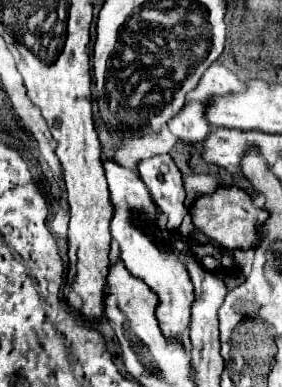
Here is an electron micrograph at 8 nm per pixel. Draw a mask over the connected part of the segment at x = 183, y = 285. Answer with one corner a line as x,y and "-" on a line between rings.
111,160
105,162
107,182
111,190
111,202
115,208
113,220
111,220
111,236
117,240
121,250
121,260
125,262
127,270
145,280
149,288
159,296
157,306
157,320
165,336
181,336
181,332
189,326
191,320
191,306
193,306
193,284
189,280
185,264
179,260
177,252
171,248
171,244
149,232
151,226
157,226
159,220
159,208
155,206
147,186
139,178
137,172
127,170

